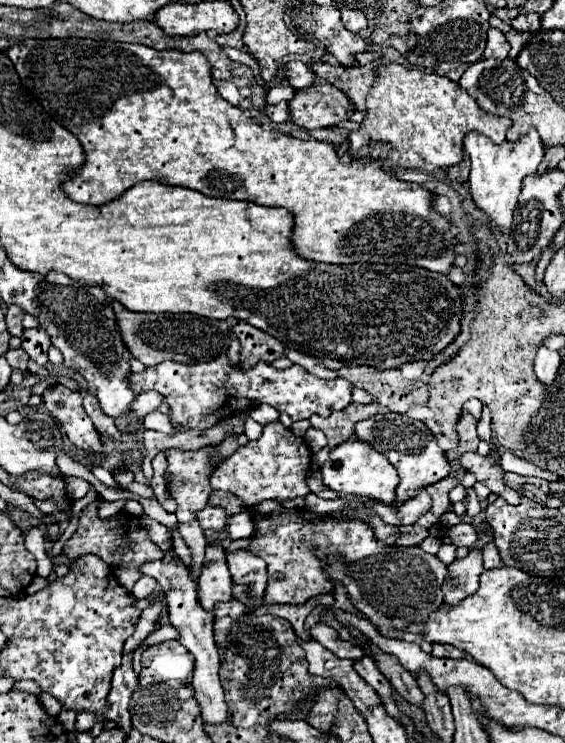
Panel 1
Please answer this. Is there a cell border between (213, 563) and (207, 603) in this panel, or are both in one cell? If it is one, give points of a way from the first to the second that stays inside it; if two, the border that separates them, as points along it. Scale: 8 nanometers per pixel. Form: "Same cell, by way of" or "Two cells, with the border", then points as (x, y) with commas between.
Same cell, by way of (207, 598)

